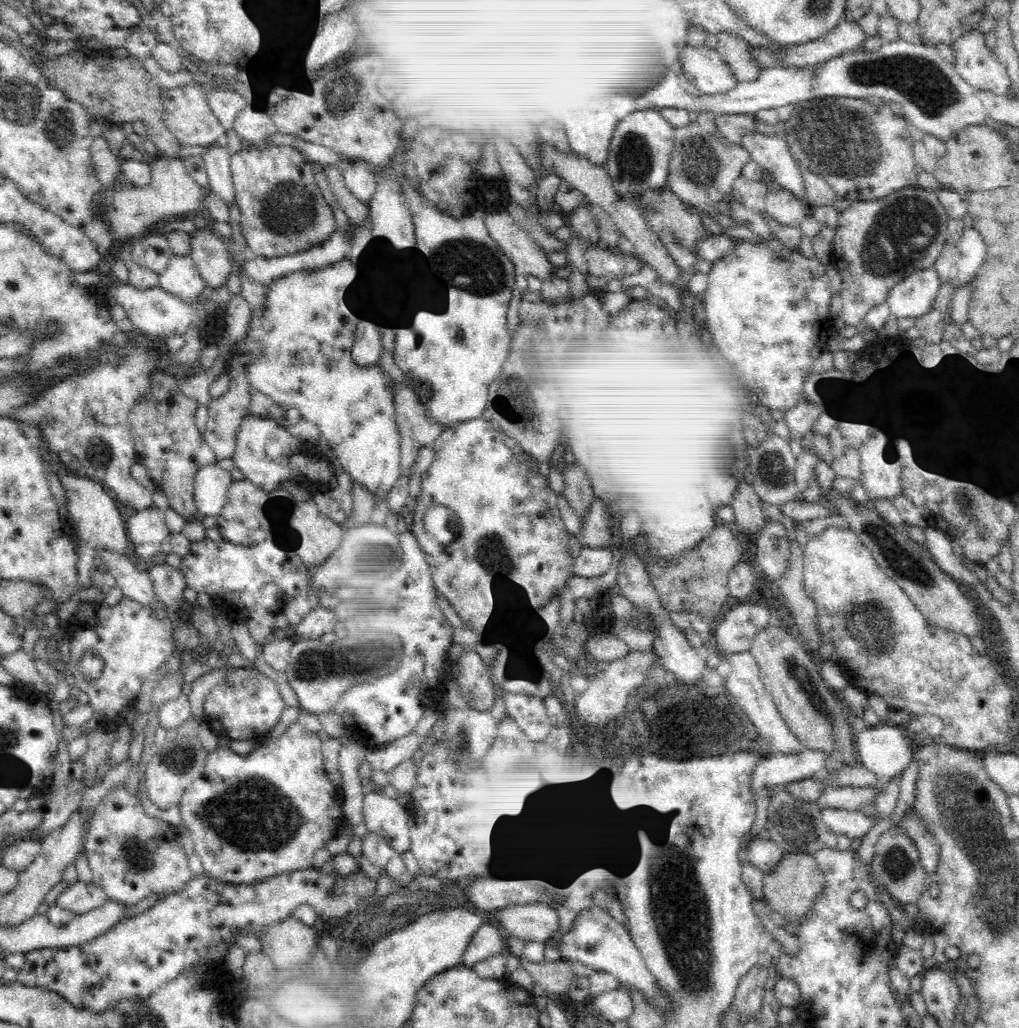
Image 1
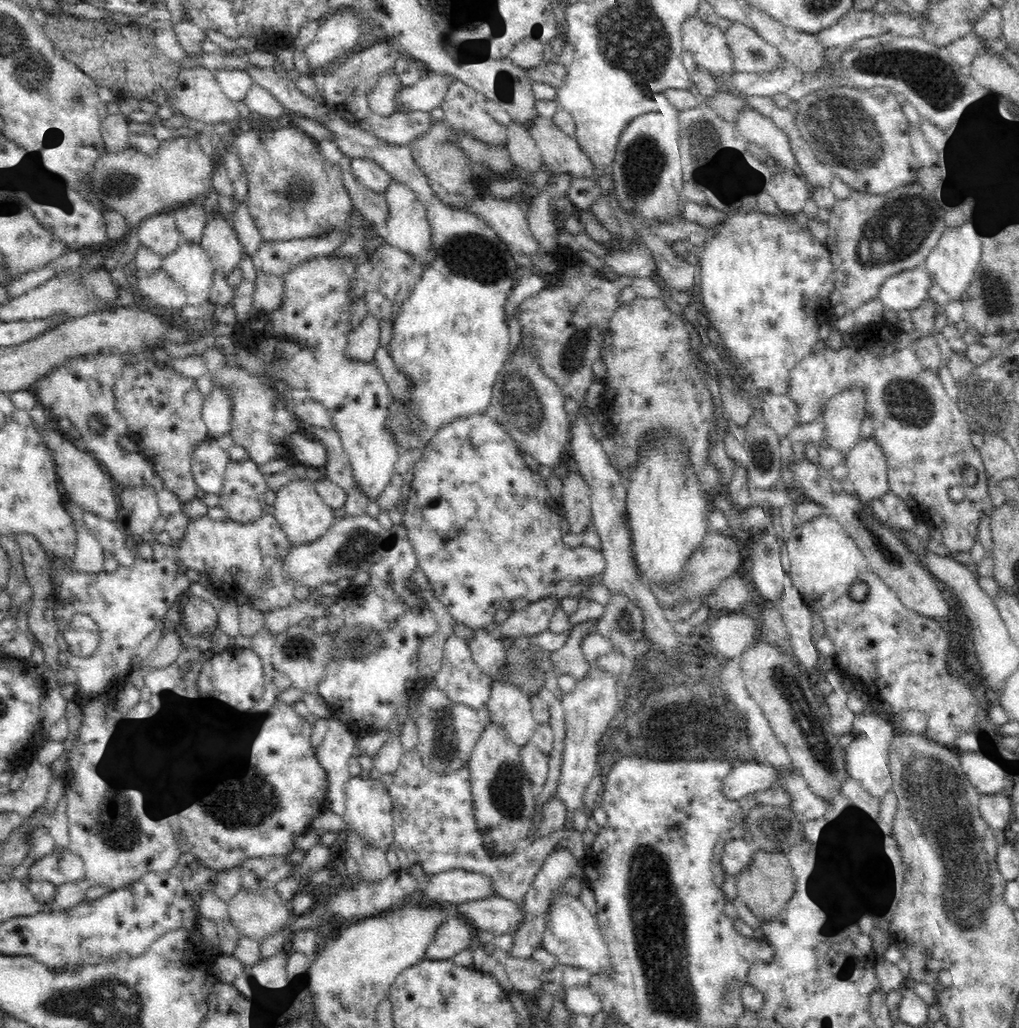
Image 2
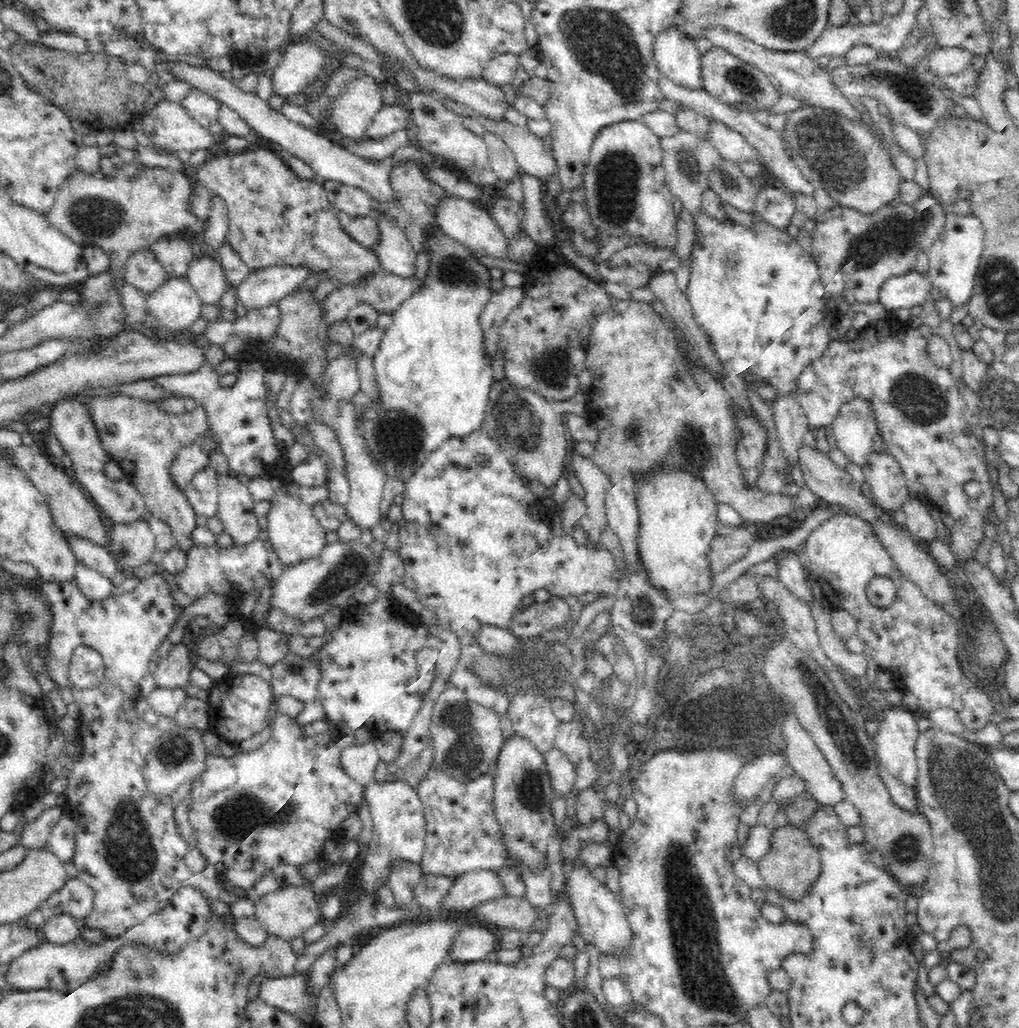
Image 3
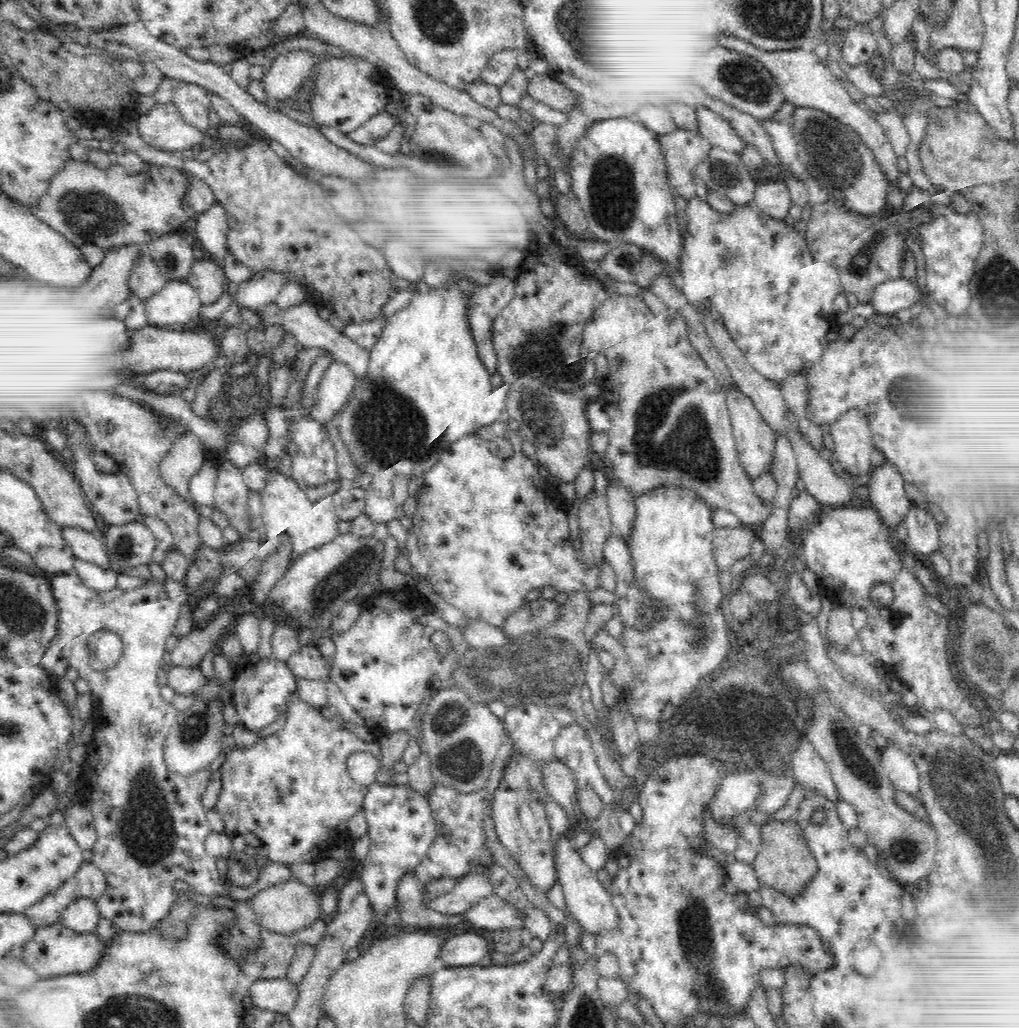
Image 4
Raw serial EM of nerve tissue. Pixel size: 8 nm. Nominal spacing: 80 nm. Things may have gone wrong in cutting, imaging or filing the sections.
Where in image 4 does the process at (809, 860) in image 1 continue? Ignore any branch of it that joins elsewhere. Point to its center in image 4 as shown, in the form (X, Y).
(784, 861)

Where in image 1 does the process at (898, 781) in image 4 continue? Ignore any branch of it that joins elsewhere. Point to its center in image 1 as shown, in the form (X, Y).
(887, 750)

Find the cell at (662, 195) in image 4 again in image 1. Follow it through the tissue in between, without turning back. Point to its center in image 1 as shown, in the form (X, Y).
(639, 161)

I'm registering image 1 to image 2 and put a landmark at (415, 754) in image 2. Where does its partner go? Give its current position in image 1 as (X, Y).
(431, 764)

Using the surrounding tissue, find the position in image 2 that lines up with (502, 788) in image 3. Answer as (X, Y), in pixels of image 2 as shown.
(476, 789)

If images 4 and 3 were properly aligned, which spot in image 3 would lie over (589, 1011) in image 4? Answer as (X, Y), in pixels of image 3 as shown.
(587, 1008)

